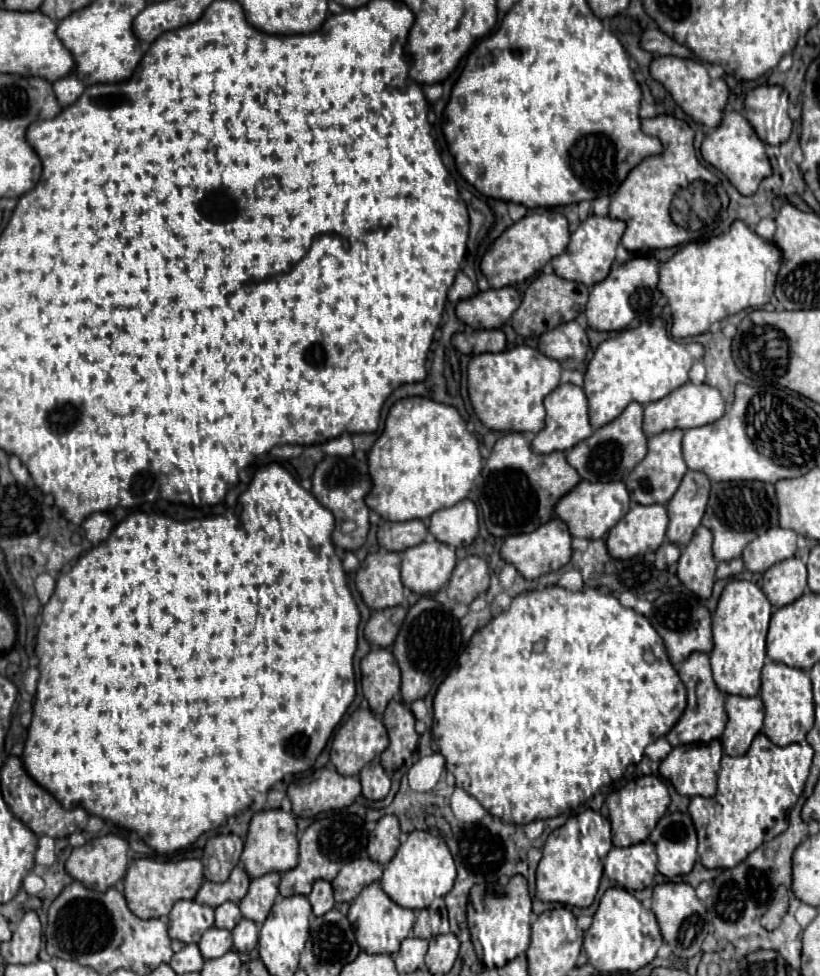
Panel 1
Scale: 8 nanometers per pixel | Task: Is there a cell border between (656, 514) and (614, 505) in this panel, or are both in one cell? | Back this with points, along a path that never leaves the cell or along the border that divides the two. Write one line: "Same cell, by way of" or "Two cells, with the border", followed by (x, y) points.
Two cells, with the border (605, 538), (606, 534), (608, 534), (608, 532), (611, 530), (611, 527), (614, 527), (629, 512), (630, 506), (633, 503)

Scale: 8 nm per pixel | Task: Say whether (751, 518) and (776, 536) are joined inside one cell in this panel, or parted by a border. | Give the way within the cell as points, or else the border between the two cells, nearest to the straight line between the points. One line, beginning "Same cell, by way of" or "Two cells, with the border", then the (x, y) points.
Two cells, with the border (742, 558), (743, 549), (749, 543), (751, 543), (751, 541), (754, 541), (757, 537), (763, 535), (763, 533), (771, 529), (771, 527), (779, 526)

